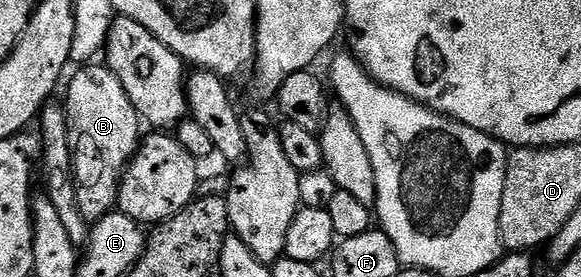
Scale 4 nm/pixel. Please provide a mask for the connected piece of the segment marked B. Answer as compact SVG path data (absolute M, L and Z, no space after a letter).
M87 64L71 78L67 86L67 94L71 98L79 98L79 126L77 122L77 141L73 146L73 161L76 175L91 174L91 178L82 179L79 188L79 210L83 219L89 224L100 222L106 214L116 209L119 200L119 183L123 180L123 171L135 156L141 141L139 126L141 119L133 108L129 96L125 96L125 88L121 88L121 80L106 65Z

